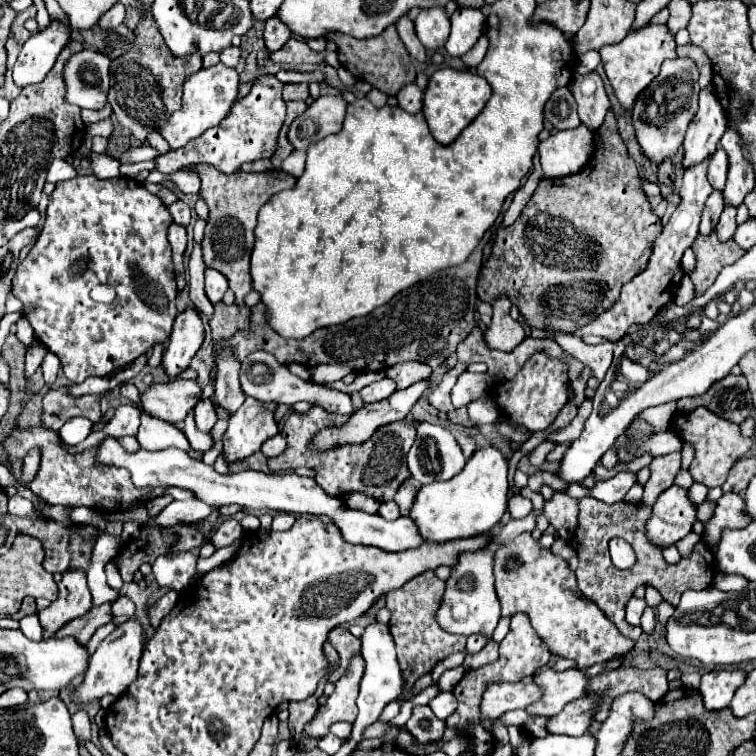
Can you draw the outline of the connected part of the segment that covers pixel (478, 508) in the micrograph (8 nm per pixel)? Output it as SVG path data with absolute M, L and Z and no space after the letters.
M494 446L474 452L464 470L448 482L422 486L414 500L410 518L416 522L424 542L448 542L456 538L472 538L488 532L506 512L508 502L508 460Z

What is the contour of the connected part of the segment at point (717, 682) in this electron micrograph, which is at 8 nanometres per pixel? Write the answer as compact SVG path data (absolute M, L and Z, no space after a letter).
M742 670L706 672L700 680L700 686L698 686L704 708L710 712L728 708L734 692L744 682L744 678L746 678L746 674Z

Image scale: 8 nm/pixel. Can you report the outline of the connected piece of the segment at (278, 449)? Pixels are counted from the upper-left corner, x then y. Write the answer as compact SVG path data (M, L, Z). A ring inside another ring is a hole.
M276 434L276 436L272 436L270 440L266 440L266 442L264 442L262 452L264 452L264 456L266 456L266 458L274 458L274 456L282 454L282 452L284 452L284 448L286 448L286 440L284 440L280 434Z

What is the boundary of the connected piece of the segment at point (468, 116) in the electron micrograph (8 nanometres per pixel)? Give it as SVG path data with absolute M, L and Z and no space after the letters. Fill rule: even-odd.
M452 68L436 70L430 76L428 88L424 92L424 108L422 108L422 114L430 126L430 132L436 138L436 142L442 146L452 144L458 138L458 134L480 114L480 110L488 102L490 94L492 94L492 90L490 90L488 82L482 76L478 76L476 72L470 72L470 70L458 72Z

